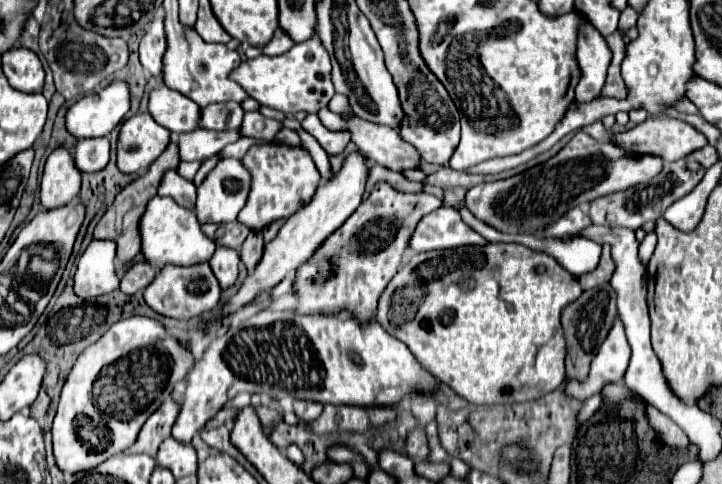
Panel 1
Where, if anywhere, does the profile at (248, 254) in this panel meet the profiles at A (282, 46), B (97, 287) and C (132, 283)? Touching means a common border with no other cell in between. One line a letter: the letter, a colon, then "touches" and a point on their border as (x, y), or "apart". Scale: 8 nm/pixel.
A: apart
B: apart
C: apart

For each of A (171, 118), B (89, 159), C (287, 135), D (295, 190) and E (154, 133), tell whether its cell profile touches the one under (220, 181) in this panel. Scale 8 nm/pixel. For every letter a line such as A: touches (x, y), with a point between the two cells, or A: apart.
A: apart
B: apart
C: apart
D: touches (249, 186)
E: apart

